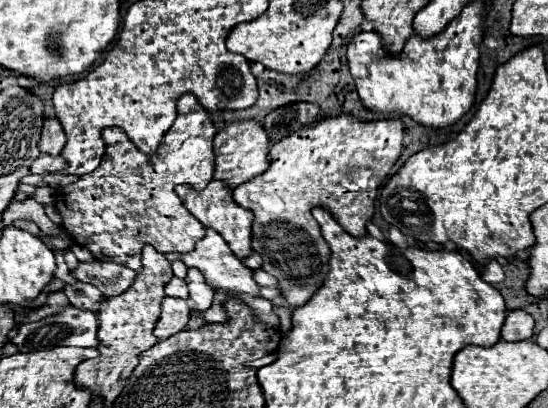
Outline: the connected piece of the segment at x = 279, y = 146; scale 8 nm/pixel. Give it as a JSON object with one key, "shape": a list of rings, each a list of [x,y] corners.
{"shape":[[[352,114],[328,116],[282,138],[282,142],[274,142],[270,168],[234,188],[234,200],[254,212],[252,250],[262,256],[262,268],[278,280],[290,306],[298,308],[308,302],[328,272],[330,250],[310,210],[322,206],[346,232],[366,234],[376,192],[402,150],[404,126],[400,118],[362,122]]]}

